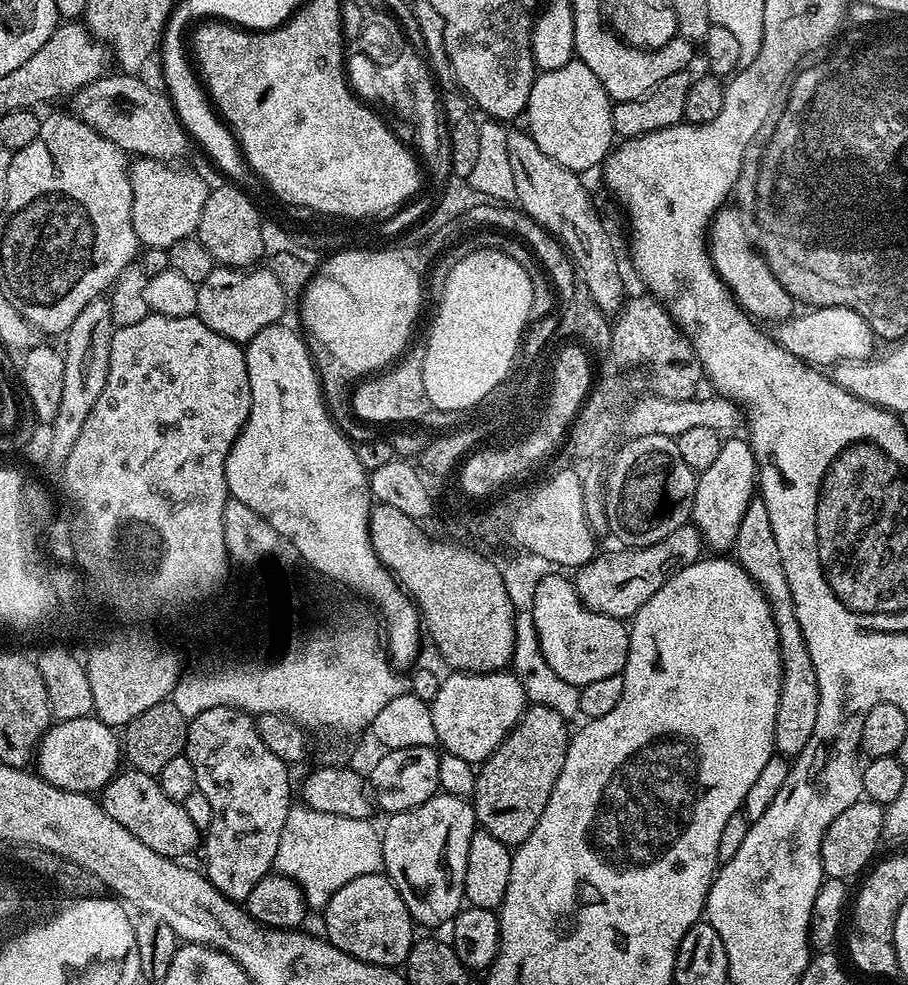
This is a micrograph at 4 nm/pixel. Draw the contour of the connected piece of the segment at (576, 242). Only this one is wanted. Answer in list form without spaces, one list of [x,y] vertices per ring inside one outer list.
[[[527,131],[507,133],[506,148],[514,174],[516,202],[521,211],[534,218],[567,249],[581,285],[607,314],[617,313],[622,306],[622,278],[616,250],[609,232],[596,214],[577,173],[562,167],[543,154]]]

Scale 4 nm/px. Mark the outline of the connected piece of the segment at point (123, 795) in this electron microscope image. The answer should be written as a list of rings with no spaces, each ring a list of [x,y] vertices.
[[[117,774],[98,796],[106,814],[110,814],[110,818],[114,818],[118,826],[126,826],[126,830],[130,830],[130,834],[134,834],[138,842],[146,842],[150,850],[163,856],[188,858],[184,856],[201,847],[202,832],[195,828],[184,805],[174,802],[174,798],[168,797],[162,791],[157,777],[143,774],[124,775]]]

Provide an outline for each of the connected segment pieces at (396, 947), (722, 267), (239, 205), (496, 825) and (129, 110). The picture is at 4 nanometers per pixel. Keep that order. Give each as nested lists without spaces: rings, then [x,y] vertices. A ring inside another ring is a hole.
[[[383,871],[346,882],[322,909],[322,916],[328,943],[367,964],[399,969],[412,949],[412,915],[406,910],[406,902],[402,902],[402,894]]]
[[[731,206],[721,208],[713,216],[708,230],[708,254],[712,257],[712,265],[716,267],[717,274],[722,277],[725,286],[732,291],[740,307],[750,316],[760,322],[789,320],[794,315],[792,295],[785,290],[782,282],[772,273],[770,266],[764,260],[764,255],[754,239],[753,225],[751,226],[748,225],[742,209]]]
[[[224,184],[221,188],[213,187],[206,198],[206,206],[202,206],[202,218],[196,227],[195,237],[210,250],[213,261],[217,265],[227,265],[229,268],[247,269],[255,265],[264,255],[262,250],[262,215],[258,209],[252,205],[252,200],[240,188],[231,188]]]
[[[532,704],[525,707],[524,715],[508,731],[508,737],[498,746],[498,750],[479,765],[470,803],[476,812],[477,825],[483,831],[494,834],[498,842],[519,846],[526,842],[526,838],[530,838],[534,826],[538,826],[538,818],[542,818],[542,810],[546,810],[546,802],[550,802],[554,782],[558,782],[558,774],[562,774],[562,762],[566,762],[566,750],[570,739],[568,726],[569,721],[549,706]]]
[[[112,72],[83,87],[70,100],[73,115],[98,130],[108,141],[114,142],[126,154],[140,158],[174,162],[182,157],[190,145],[190,138],[180,123],[176,109],[167,95],[152,91],[142,83],[139,75]]]

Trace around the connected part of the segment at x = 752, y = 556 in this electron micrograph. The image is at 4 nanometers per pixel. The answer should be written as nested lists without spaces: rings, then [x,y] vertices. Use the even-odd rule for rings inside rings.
[[[753,498],[750,506],[746,506],[746,514],[742,514],[734,545],[734,559],[764,592],[780,635],[782,686],[774,728],[775,751],[785,758],[795,758],[806,750],[806,742],[810,742],[810,734],[814,734],[814,722],[818,722],[818,678],[814,662],[810,662],[810,650],[806,646],[802,626],[798,626],[790,586],[786,582],[786,570],[782,570],[782,554],[778,550],[778,542],[774,542],[774,526],[770,526],[770,514],[759,498]]]

